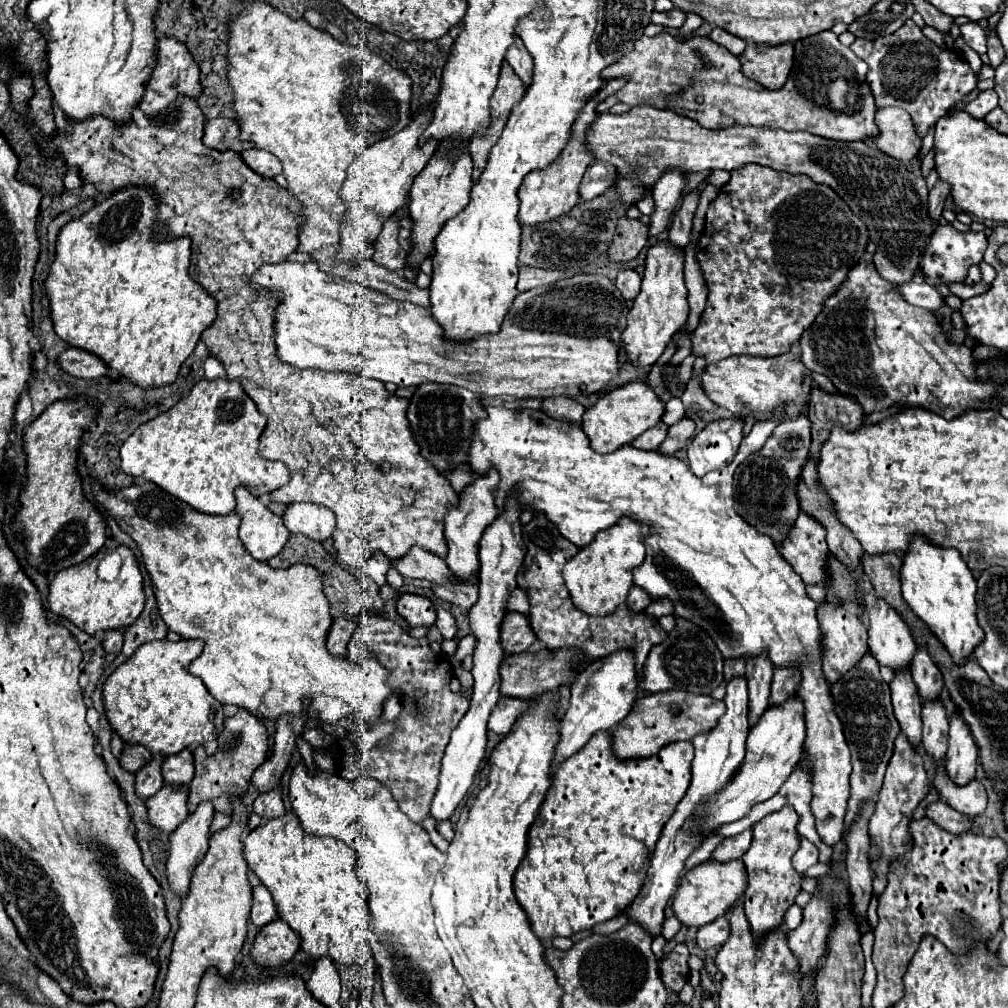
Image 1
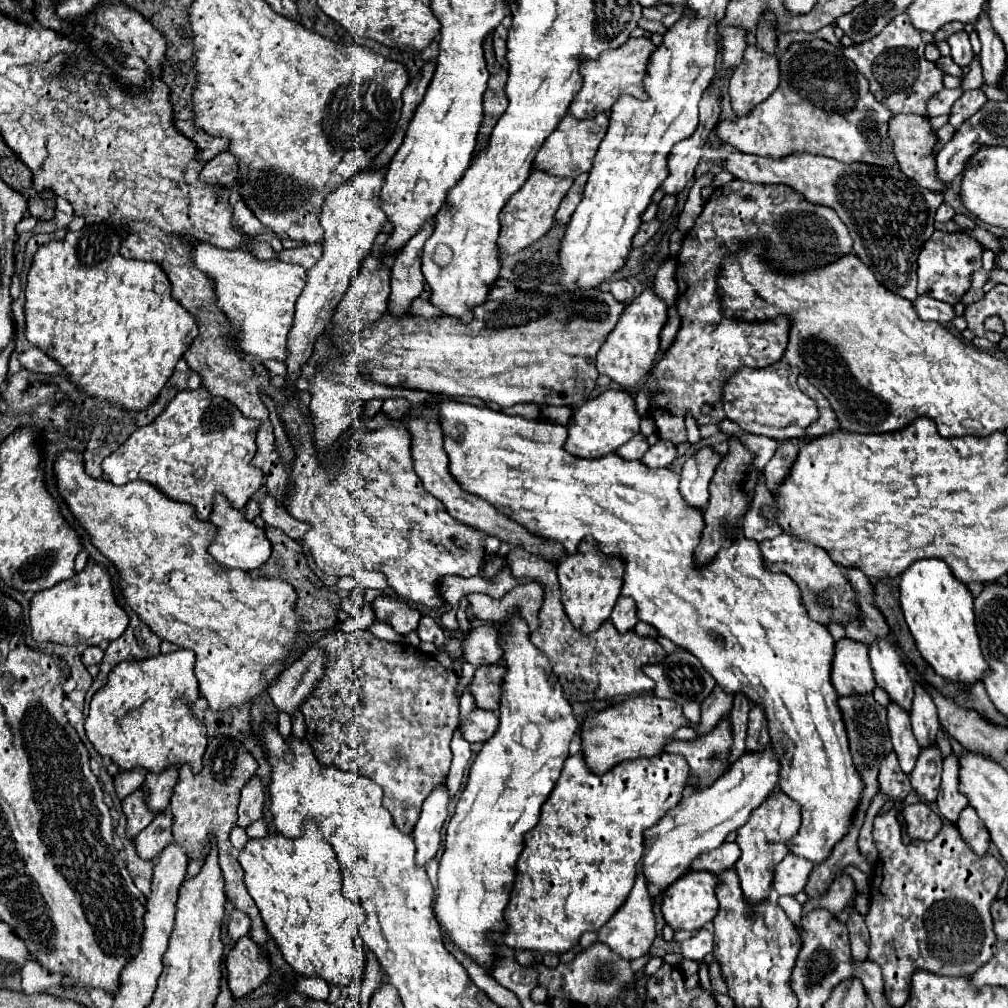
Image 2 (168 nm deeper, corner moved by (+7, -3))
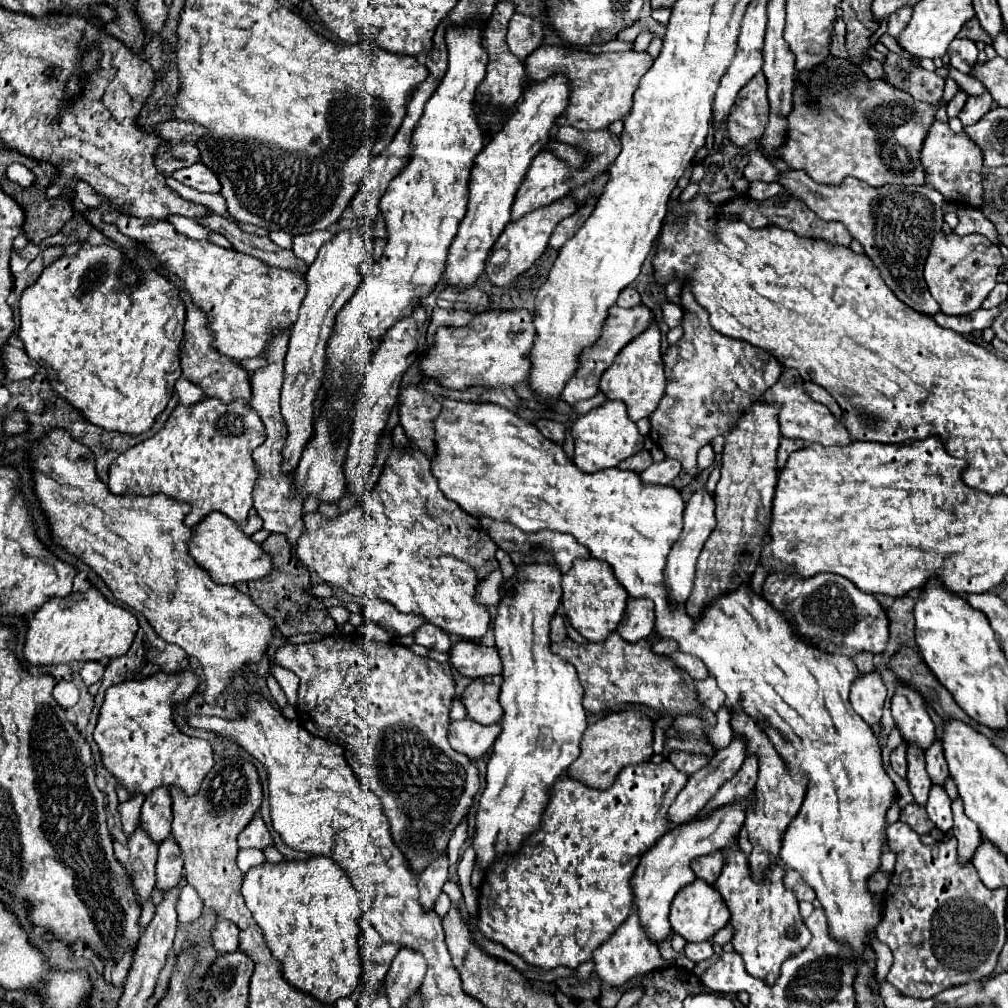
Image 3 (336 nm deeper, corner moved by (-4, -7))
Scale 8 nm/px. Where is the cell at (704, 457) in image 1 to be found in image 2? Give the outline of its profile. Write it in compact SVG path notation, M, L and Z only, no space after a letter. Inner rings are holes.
M704 447L688 457L680 475L680 495L684 497L688 507L694 507L698 511L704 511L708 507L708 485L718 463L720 455L716 455L712 447Z

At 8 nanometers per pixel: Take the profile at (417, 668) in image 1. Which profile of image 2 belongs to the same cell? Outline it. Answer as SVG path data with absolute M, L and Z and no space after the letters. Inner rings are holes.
M334 631L312 643L326 653L324 677L316 681L314 691L302 703L300 711L306 721L306 739L316 757L332 761L340 769L352 769L372 781L384 791L384 807L390 811L394 825L410 835L426 797L444 785L452 761L450 739L458 727L460 705L454 695L458 677L454 669L442 667L430 655L406 643L388 643L376 639L370 631L344 633Z

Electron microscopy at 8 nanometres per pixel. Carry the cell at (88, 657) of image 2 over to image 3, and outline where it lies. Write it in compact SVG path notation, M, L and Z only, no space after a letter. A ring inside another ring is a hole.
M85 663L83 669L81 669L81 677L83 677L85 685L89 687L89 685L97 683L103 677L103 671L105 671L103 663Z

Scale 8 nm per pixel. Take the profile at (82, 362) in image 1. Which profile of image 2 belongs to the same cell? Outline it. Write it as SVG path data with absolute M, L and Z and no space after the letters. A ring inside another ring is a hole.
M30 347L24 353L20 353L18 361L26 371L34 371L34 373L58 375L62 371L54 359L48 359L48 355L44 355L42 351L36 351L36 347Z

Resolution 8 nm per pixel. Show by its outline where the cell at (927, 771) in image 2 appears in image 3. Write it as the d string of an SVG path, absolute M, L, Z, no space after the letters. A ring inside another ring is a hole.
M931 787L929 791L929 801L925 805L925 811L929 819L935 823L937 829L947 833L953 827L953 817L951 817L951 799L945 791L945 787Z

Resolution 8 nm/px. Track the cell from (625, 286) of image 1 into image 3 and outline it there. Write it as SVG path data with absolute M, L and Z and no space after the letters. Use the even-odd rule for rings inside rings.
M633 287L623 289L621 295L619 295L619 299L617 299L617 305L619 305L619 307L635 307L635 305L639 305L639 303L641 303L641 297L639 297L637 289L633 289Z

